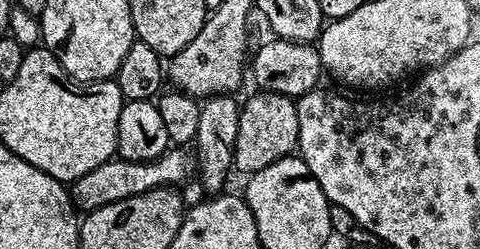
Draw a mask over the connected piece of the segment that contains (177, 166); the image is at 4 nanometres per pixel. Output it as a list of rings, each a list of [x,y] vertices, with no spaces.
[[[168,149],[155,159],[149,161],[129,161],[118,157],[105,161],[105,165],[97,165],[97,169],[89,169],[85,177],[70,184],[71,201],[80,212],[88,213],[112,205],[113,202],[125,201],[126,198],[137,197],[159,188],[178,188],[193,175],[193,159],[183,149]]]

